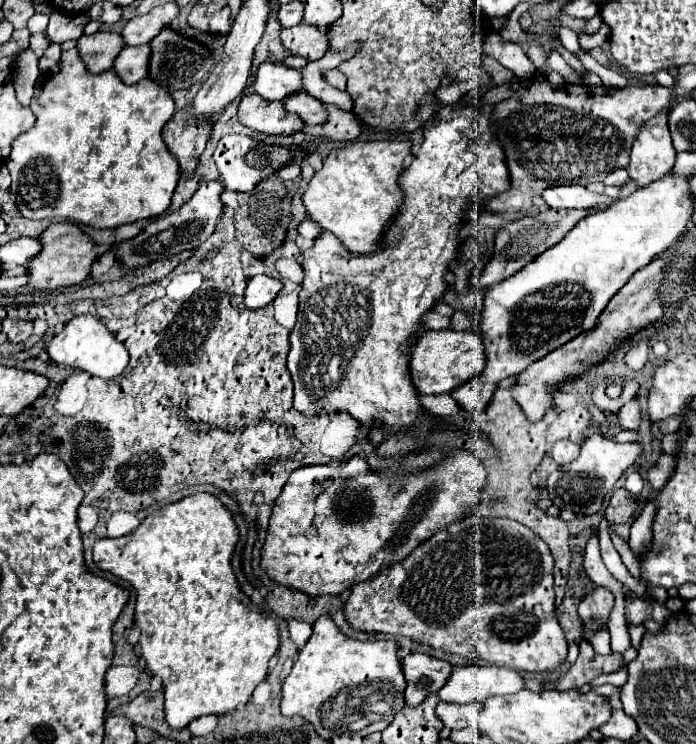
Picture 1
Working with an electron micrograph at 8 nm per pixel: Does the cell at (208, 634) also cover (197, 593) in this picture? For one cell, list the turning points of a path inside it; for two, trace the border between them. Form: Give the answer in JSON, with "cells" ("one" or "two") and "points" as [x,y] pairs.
{"cells":"one","points":[[203,624],[197,619],[190,606]]}

